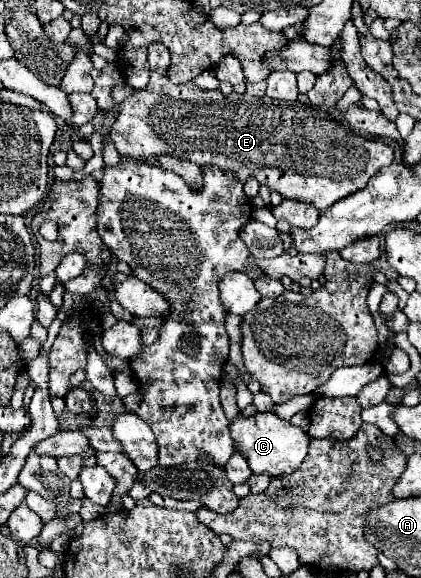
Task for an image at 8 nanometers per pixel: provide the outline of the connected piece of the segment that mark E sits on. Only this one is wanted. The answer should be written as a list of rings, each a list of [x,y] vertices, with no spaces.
[[[152,43],[148,47],[148,59],[154,57],[150,59],[150,83],[142,91],[134,91],[132,97],[120,103],[120,115],[110,129],[110,139],[114,141],[114,147],[122,157],[148,161],[158,155],[174,155],[202,167],[216,165],[232,179],[244,183],[254,177],[260,185],[266,185],[270,191],[278,191],[286,199],[314,203],[318,211],[324,211],[336,201],[356,193],[380,167],[386,167],[394,161],[394,149],[388,143],[380,139],[372,141],[358,133],[352,133],[344,115],[338,111],[318,111],[318,107],[310,107],[310,103],[304,103],[302,99],[286,103],[262,97],[254,99],[252,103],[252,97],[246,93],[238,95],[236,91],[232,91],[230,95],[224,95],[222,91],[204,91],[196,87],[194,81],[174,85],[166,75],[171,60],[166,55],[170,53],[166,47],[162,47],[162,43]]]

